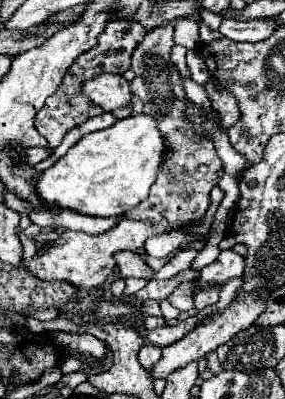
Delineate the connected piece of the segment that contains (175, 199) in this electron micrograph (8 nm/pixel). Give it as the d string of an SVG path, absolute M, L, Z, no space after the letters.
M168 23L146 29L144 41L140 41L132 53L132 71L136 73L136 79L130 83L132 93L136 93L144 103L144 113L156 117L160 131L164 131L164 139L168 139L168 157L164 157L160 163L160 173L150 189L148 199L142 201L142 205L136 205L136 209L130 209L126 217L134 221L150 221L152 225L158 225L162 219L166 219L172 229L180 229L184 225L194 225L206 215L210 207L210 191L214 185L218 185L222 161L216 155L214 143L208 137L204 137L204 141L196 141L192 125L184 121L184 105L188 97L182 77L176 65L170 61L170 51L174 45L174 27Z

